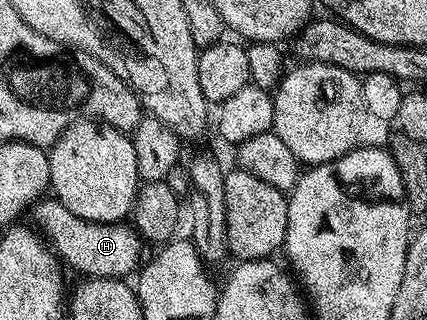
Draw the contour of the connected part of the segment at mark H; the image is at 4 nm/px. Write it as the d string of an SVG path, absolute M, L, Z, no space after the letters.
M41 200L34 207L35 225L39 233L50 243L53 251L69 267L88 278L127 279L127 274L135 275L141 265L140 246L142 238L131 225L119 222L91 222L74 216L70 208L55 200Z

